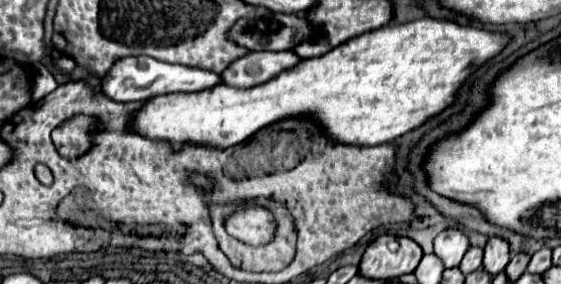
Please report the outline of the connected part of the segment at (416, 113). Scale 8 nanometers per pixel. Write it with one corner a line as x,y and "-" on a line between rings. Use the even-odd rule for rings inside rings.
423,17
409,23
391,23
371,33
363,33
329,53
307,59
297,67
281,73
275,81
259,85
255,89
235,89
229,85
217,85
201,93
167,93
157,95
145,103
137,113
135,131
151,139
167,139
177,149
183,141
207,143
213,147
231,147
249,139
261,127
271,125
291,115
309,115
319,121
329,137
347,145
381,145
389,143
423,123
439,115
455,103
459,89
465,85
481,65
499,55
511,43
511,35
503,31
479,29
473,25
459,25
449,19

